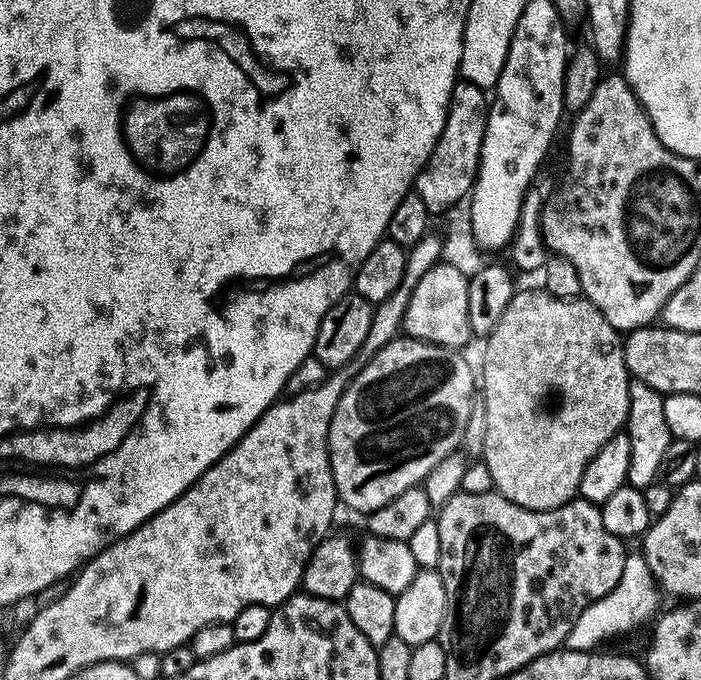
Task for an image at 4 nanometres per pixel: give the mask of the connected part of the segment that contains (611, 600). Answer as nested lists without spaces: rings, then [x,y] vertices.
[[[629,551],[626,566],[622,566],[622,578],[618,578],[618,586],[614,586],[606,598],[598,598],[598,602],[586,606],[586,610],[578,614],[578,622],[570,626],[566,647],[575,652],[591,652],[607,645],[604,643],[615,636],[624,636],[627,632],[642,627],[648,619],[651,621],[661,611],[660,596],[662,597],[661,589],[652,577],[644,555],[639,551]]]

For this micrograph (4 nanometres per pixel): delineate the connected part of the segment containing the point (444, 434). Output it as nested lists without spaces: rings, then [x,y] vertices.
[[[397,338],[391,340],[378,354],[368,357],[368,363],[361,368],[357,376],[352,377],[348,388],[342,394],[338,406],[332,415],[330,430],[328,431],[328,457],[332,463],[332,477],[336,483],[336,495],[339,503],[348,508],[353,508],[356,512],[367,514],[377,512],[382,506],[394,502],[398,494],[406,490],[423,485],[425,478],[442,462],[442,458],[453,455],[463,445],[466,434],[466,421],[470,418],[470,406],[478,392],[478,376],[472,373],[472,368],[468,365],[468,360],[464,357],[463,351],[455,348],[444,348],[440,344],[431,344],[425,340],[414,340],[411,338]]]

